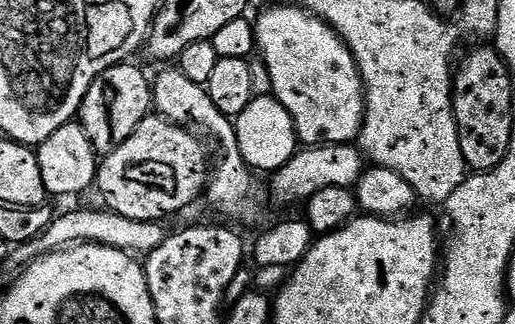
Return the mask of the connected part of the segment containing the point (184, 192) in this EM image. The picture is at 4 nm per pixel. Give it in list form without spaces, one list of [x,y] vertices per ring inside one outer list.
[[[151,114],[136,126],[136,130],[120,147],[105,153],[98,165],[97,191],[102,191],[106,199],[105,207],[111,212],[133,220],[165,221],[165,216],[182,212],[197,196],[203,195],[208,183],[208,164],[206,168],[206,148],[193,136],[189,127],[171,124],[157,114]]]

